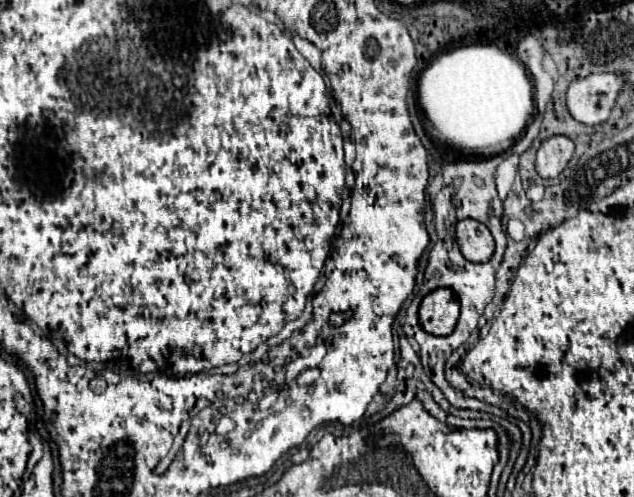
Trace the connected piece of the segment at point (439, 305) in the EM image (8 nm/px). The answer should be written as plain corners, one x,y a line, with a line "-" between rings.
434,289
420,303
420,325
432,335
450,335
458,315
460,305
450,289

